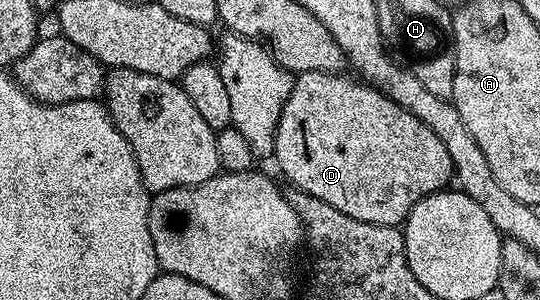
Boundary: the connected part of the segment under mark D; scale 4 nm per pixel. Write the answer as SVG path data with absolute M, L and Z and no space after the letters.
M305 72L292 81L289 100L285 100L285 108L281 112L281 120L275 137L275 152L273 162L279 165L279 170L292 183L294 189L303 190L309 196L317 196L317 200L325 200L325 204L333 204L337 212L345 212L345 216L353 216L353 220L365 220L365 224L378 226L399 226L407 221L409 212L425 196L435 194L439 190L448 189L455 169L449 160L449 152L445 152L445 144L437 140L433 128L429 128L417 116L413 116L405 108L401 108L392 98L375 89L374 86L354 77L342 78L342 73L326 74L325 72Z

